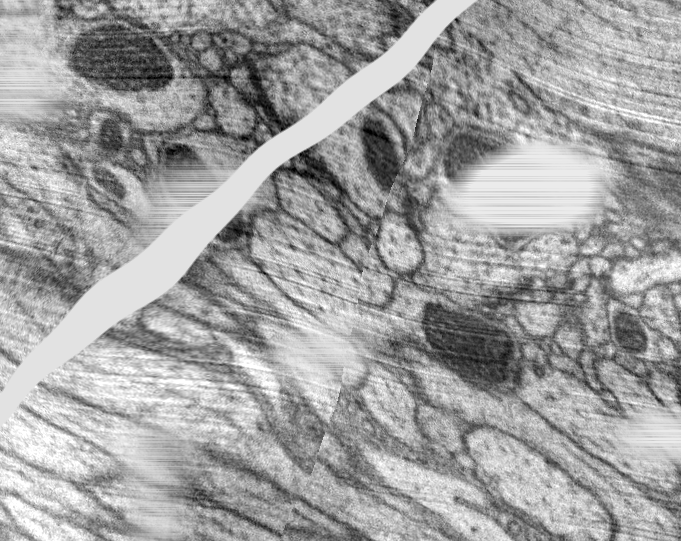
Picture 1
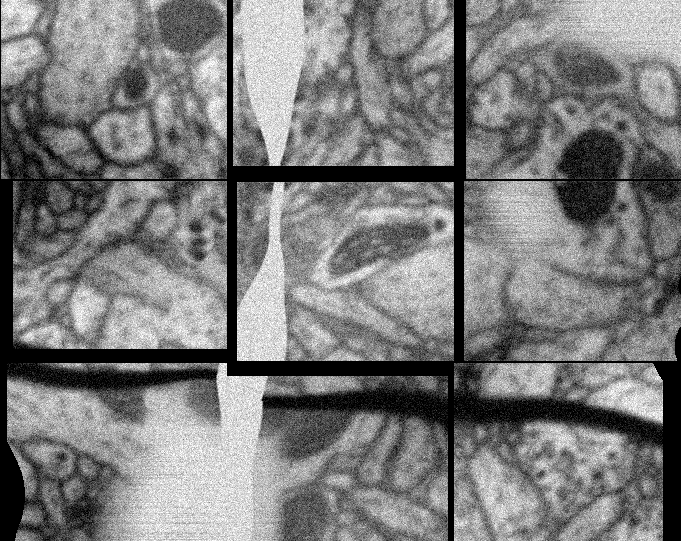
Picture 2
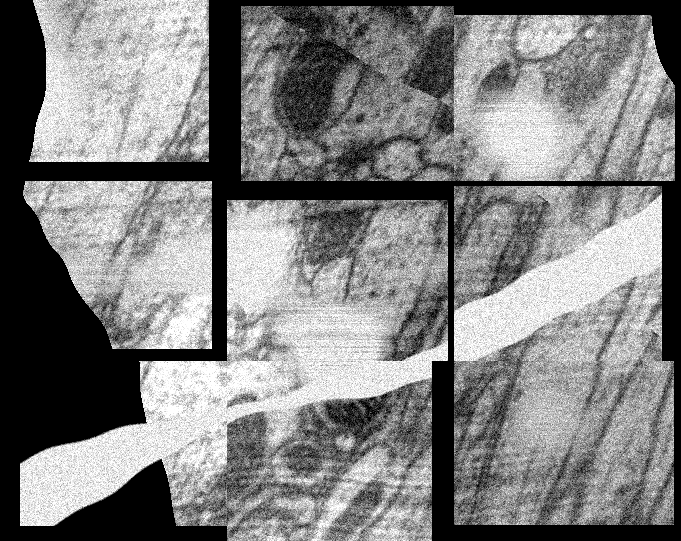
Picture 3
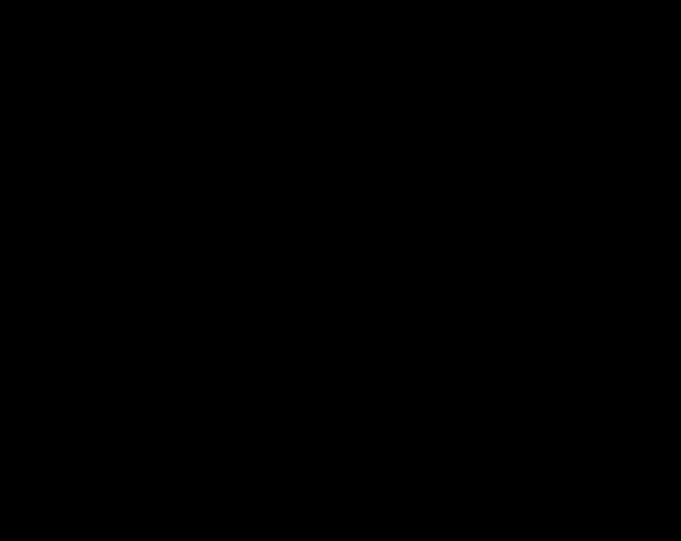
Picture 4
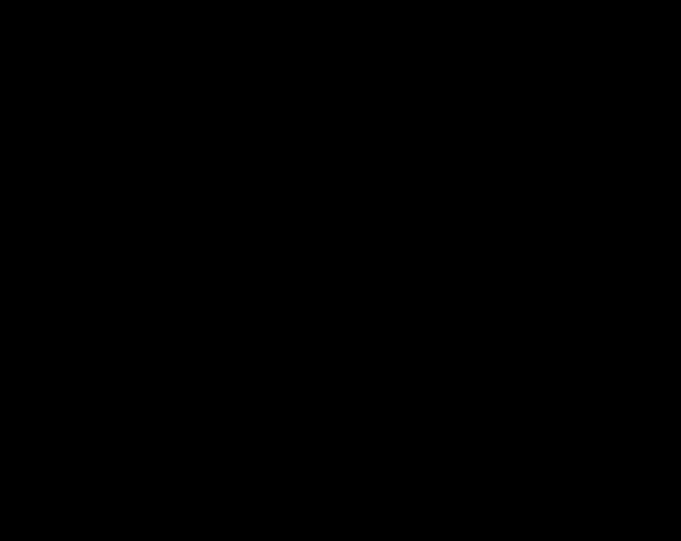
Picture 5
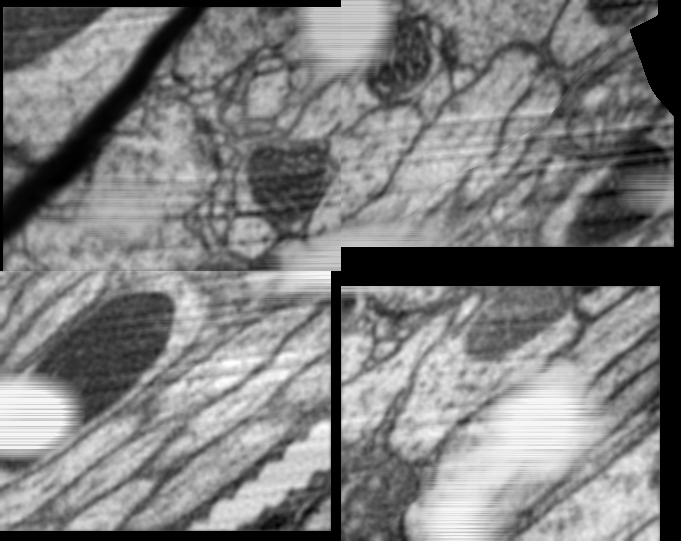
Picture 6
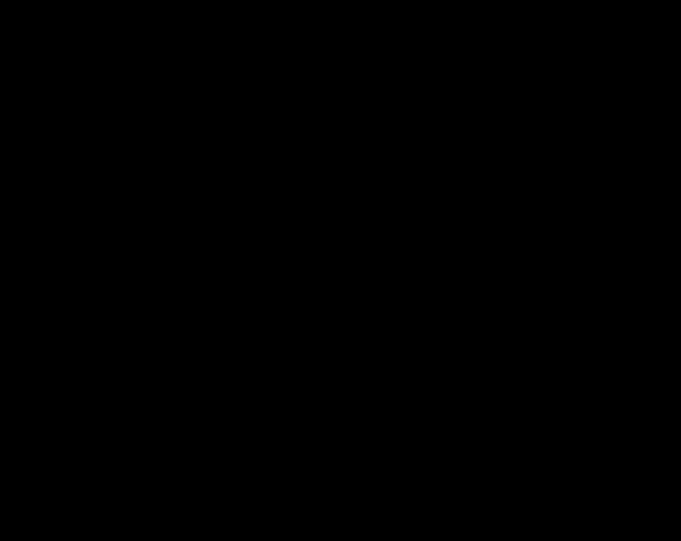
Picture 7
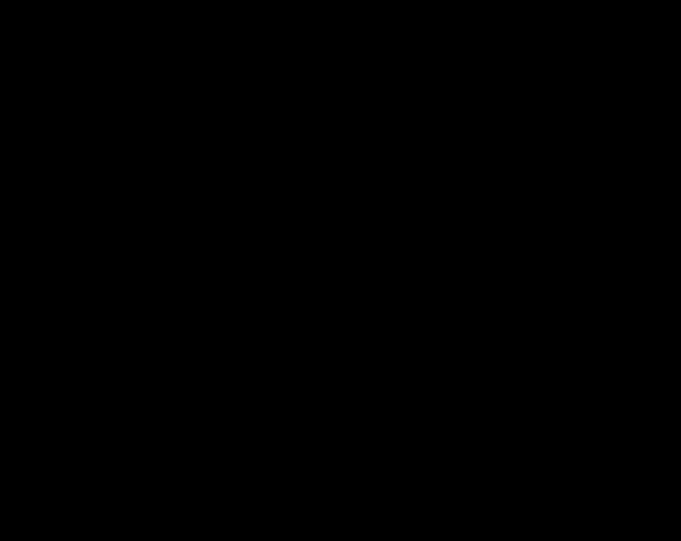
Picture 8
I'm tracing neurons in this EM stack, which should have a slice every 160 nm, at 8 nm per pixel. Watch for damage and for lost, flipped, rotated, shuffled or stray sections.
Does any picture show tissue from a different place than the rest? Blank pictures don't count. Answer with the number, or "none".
2

